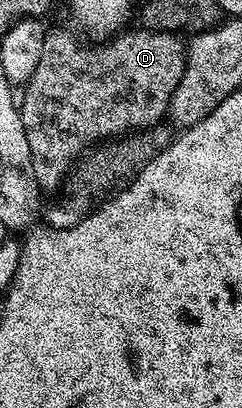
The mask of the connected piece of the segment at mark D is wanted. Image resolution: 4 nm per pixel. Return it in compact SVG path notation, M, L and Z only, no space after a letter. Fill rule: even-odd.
M134 28L120 31L102 43L91 43L95 45L82 45L67 29L51 29L46 34L37 69L22 90L23 101L21 97L18 102L25 139L29 139L29 173L40 190L57 188L71 161L78 162L92 147L132 131L148 130L149 125L167 117L167 107L187 62L184 38L177 33Z

